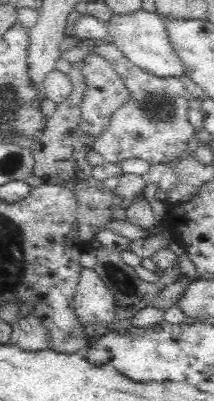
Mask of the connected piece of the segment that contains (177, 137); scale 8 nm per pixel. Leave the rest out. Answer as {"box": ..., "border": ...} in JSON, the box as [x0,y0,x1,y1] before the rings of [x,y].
{"box":[90,41,195,164],"border":[[[100,41],[100,43],[93,44],[90,53],[105,58],[121,77],[132,95],[129,101],[112,115],[109,125],[101,132],[101,135],[94,138],[92,149],[101,153],[104,162],[109,164],[119,164],[121,161],[132,157],[140,157],[150,164],[172,164],[179,155],[183,154],[183,151],[187,148],[187,143],[189,143],[189,137],[195,133],[186,116],[187,103],[192,97],[187,91],[186,85],[179,78],[159,78],[141,70],[133,65],[113,42]]]}

